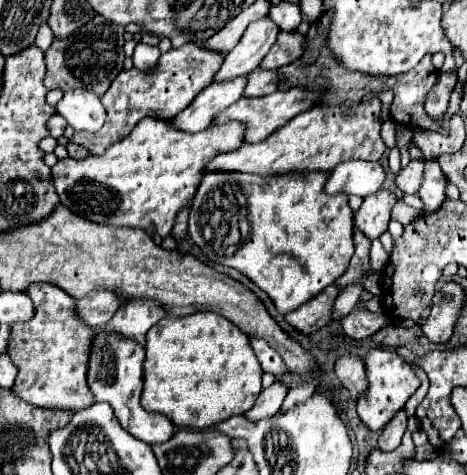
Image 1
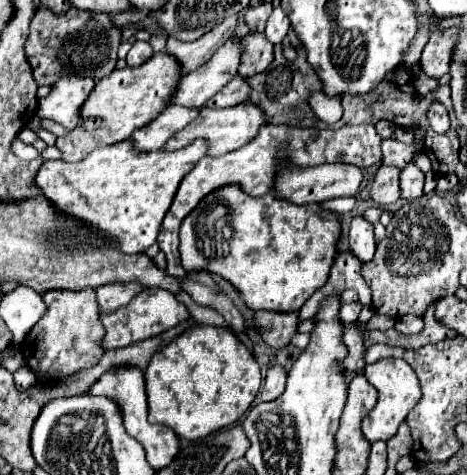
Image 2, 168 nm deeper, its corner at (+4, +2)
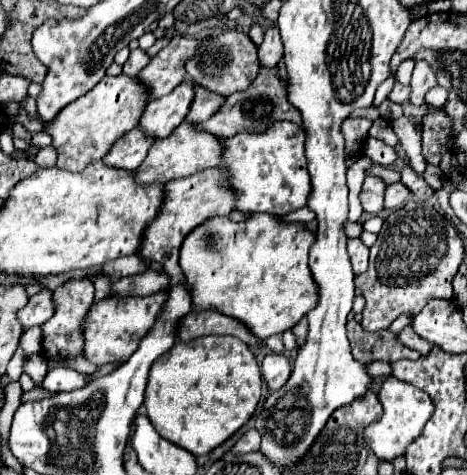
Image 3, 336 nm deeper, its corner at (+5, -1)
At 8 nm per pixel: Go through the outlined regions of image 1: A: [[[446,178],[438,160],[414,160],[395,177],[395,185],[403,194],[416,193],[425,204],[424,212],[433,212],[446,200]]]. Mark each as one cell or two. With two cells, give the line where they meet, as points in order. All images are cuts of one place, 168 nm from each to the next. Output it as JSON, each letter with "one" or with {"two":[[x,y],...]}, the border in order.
{"A":{"two":[[426,160],[423,165],[422,180],[416,190],[417,193]]}}

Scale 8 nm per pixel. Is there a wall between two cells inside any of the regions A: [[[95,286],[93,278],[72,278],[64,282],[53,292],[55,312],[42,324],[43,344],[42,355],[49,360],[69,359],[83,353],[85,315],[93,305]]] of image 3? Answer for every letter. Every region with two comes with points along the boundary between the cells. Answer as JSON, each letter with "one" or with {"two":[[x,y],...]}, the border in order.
{"A":"one"}

